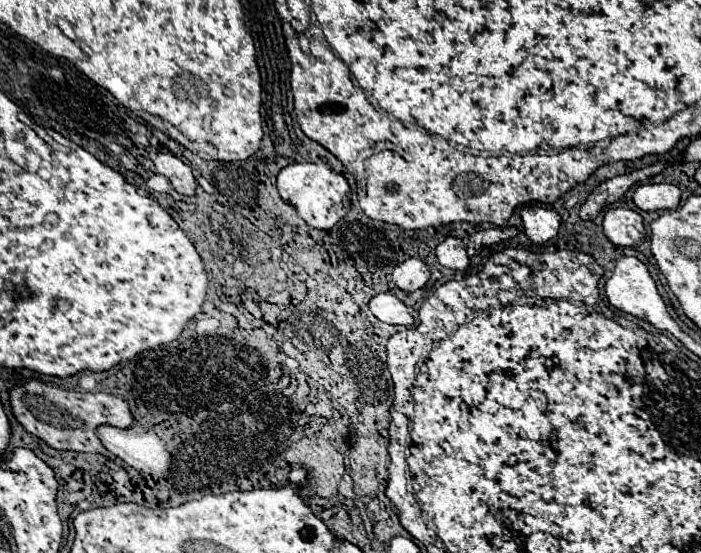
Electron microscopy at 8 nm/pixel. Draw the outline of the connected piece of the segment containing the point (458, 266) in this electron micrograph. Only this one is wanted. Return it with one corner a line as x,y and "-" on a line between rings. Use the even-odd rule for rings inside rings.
445,238
437,250
437,260
441,266
451,268
451,270
467,270
469,266
469,256
465,252
465,244
459,238

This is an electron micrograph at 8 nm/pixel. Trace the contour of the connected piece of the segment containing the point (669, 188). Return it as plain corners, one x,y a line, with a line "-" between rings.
643,184
635,190
633,202
639,210
655,212
655,210
673,210
679,206
681,190
675,184

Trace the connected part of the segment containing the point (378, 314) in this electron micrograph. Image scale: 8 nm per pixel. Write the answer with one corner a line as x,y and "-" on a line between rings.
377,294
369,300
369,310
373,316
385,324
397,324
397,326
411,326
413,314
411,308
407,308
397,296
393,294

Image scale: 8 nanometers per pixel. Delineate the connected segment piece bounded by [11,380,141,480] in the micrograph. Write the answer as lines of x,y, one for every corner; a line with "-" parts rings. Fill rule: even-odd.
31,380
23,386
17,386
11,390
11,408
15,418
23,424
27,432
41,438
47,446
55,450
73,450
73,452
91,452
91,454
103,454
105,458
119,464
133,480
139,480
139,472
123,464
117,456
111,456
103,444
99,442
95,430
97,426
117,426
117,428
129,428
135,424
135,418
131,414
131,408
125,400
105,394
105,392
71,392
61,390
57,386
43,384
41,380

